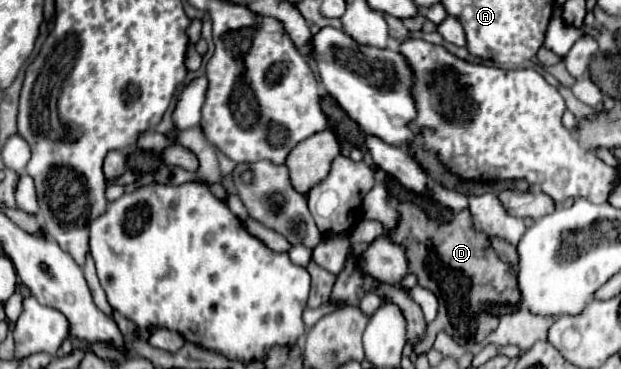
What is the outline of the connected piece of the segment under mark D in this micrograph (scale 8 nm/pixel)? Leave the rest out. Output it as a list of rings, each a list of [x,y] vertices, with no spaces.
[[[400,203],[396,209],[400,213],[400,225],[392,233],[392,241],[400,245],[404,243],[410,273],[414,273],[418,277],[418,285],[430,289],[440,303],[438,317],[428,323],[426,339],[416,345],[416,353],[428,353],[434,335],[442,329],[460,345],[470,341],[482,343],[486,335],[498,327],[500,321],[484,307],[516,305],[520,301],[514,269],[500,261],[496,251],[490,247],[488,235],[474,226],[469,209],[454,215],[448,223],[432,221],[426,211],[414,203]]]

